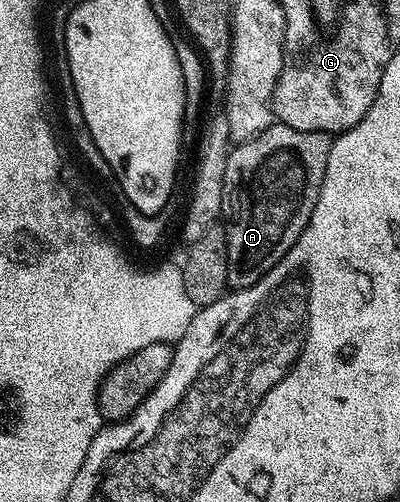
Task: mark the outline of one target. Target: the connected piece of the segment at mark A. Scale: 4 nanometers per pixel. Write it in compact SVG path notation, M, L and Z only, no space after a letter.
M275 121L264 132L247 142L237 143L231 149L224 168L224 196L222 212L224 215L224 233L226 235L226 251L228 252L227 287L231 291L243 290L256 280L260 280L300 240L300 232L308 224L312 216L312 208L316 208L316 200L320 196L320 188L324 184L324 172L328 168L331 135L316 132L304 132L296 128L288 128L283 122Z

